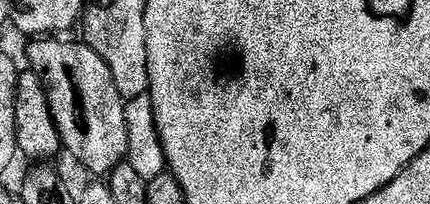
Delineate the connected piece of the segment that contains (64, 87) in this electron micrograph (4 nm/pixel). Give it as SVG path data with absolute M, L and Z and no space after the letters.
M40 36L40 37L37 37L35 40L29 41L29 42L32 42L28 46L28 62L30 65L32 65L29 67L30 67L31 73L36 74L44 82L44 91L48 93L48 103L50 104L50 112L52 113L52 115L54 116L54 120L56 121L56 127L58 128L58 132L60 133L60 141L62 143L63 149L65 151L69 150L69 152L72 153L73 156L76 157L77 160L80 161L81 164L84 165L85 168L89 170L90 173L92 173L92 176L107 176L112 173L112 170L114 168L118 168L118 164L122 161L125 161L125 159L127 159L127 156L128 156L128 137L126 136L126 112L124 111L126 100L123 98L122 95L120 95L120 93L118 92L118 88L114 88L114 76L110 76L110 68L106 64L106 60L102 60L102 56L98 56L98 52L94 52L93 50L91 50L90 47L88 47L87 44L81 44L79 41L77 41L78 43L64 42L64 41L68 41L68 40L61 40L59 37L56 37L56 36Z

